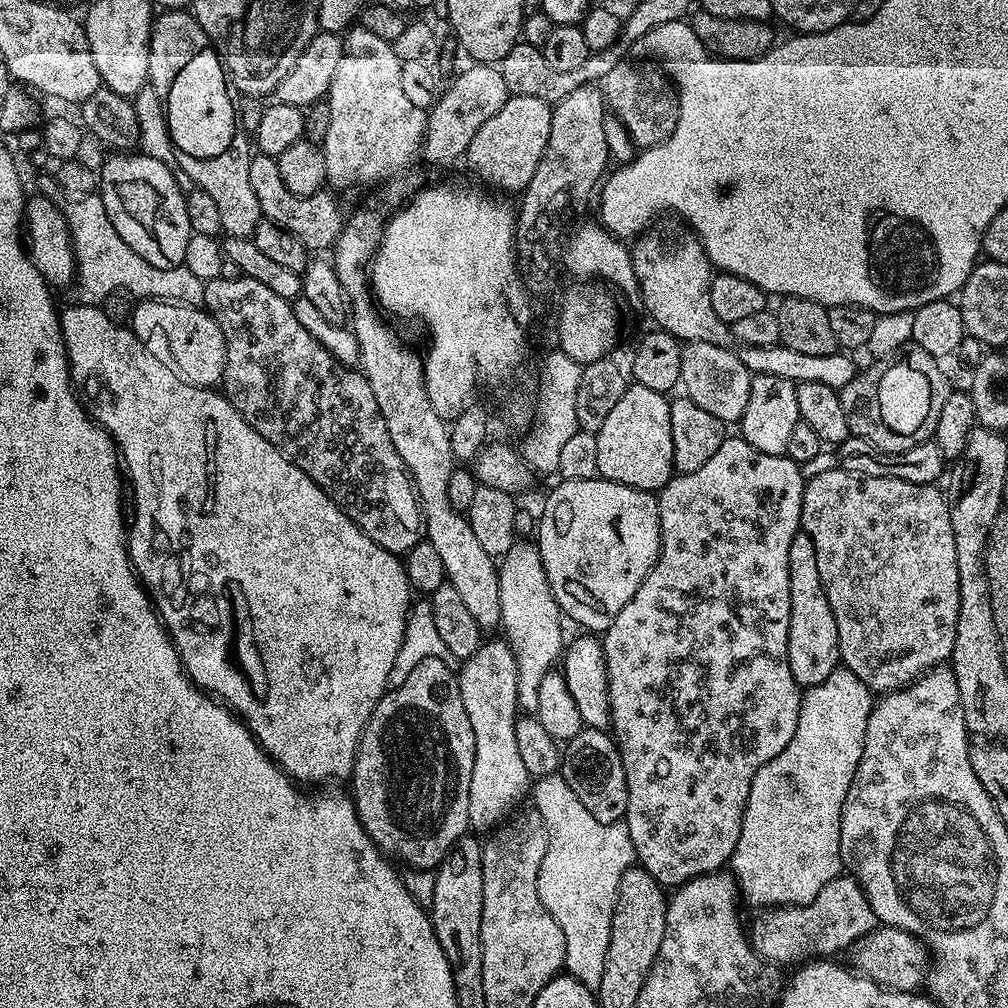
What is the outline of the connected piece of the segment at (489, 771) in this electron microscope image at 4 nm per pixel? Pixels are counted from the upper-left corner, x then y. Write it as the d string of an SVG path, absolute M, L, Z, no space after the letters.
M505 639L483 641L478 651L466 660L457 673L459 693L462 704L470 717L470 726L474 729L475 760L470 782L469 827L478 834L489 833L503 823L520 805L519 802L529 793L531 776L520 757L515 724L519 713L517 700L517 660Z

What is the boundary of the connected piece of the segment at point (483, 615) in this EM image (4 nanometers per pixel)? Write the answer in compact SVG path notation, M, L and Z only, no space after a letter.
M356 212L347 217L344 229L334 245L334 251L330 259L336 267L338 282L344 291L344 299L350 309L350 327L352 333L358 338L360 347L359 367L364 376L370 382L370 390L374 390L374 402L378 402L378 410L386 422L386 430L390 434L390 442L394 442L394 450L402 458L402 462L408 467L412 475L412 485L416 487L416 497L420 499L420 511L422 513L422 528L426 533L426 539L438 550L442 557L442 566L447 583L458 590L462 597L462 603L470 609L474 622L482 630L488 628L499 629L501 627L499 608L499 571L497 561L482 545L478 538L474 538L474 530L470 530L470 522L467 515L450 506L449 483L450 474L454 467L454 457L450 446L449 425L434 410L434 406L428 397L428 385L424 383L424 360L412 348L407 348L394 333L388 329L389 321L382 315L381 309L374 303L374 297L370 291L370 265L372 257L376 254L376 247L380 245L382 235L382 216L376 212Z

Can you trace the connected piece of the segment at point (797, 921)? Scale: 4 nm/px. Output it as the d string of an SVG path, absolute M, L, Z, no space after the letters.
M851 874L835 876L822 890L814 902L797 908L774 908L764 910L750 924L752 948L764 960L777 966L792 964L800 966L817 958L835 957L835 952L851 949L856 941L877 927L878 921L860 881Z

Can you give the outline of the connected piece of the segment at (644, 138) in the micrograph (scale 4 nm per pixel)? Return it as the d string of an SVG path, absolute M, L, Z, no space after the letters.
M621 62L598 81L604 92L604 102L609 113L620 119L637 149L653 148L664 143L680 126L680 94L675 84L659 67L643 68L640 64Z

